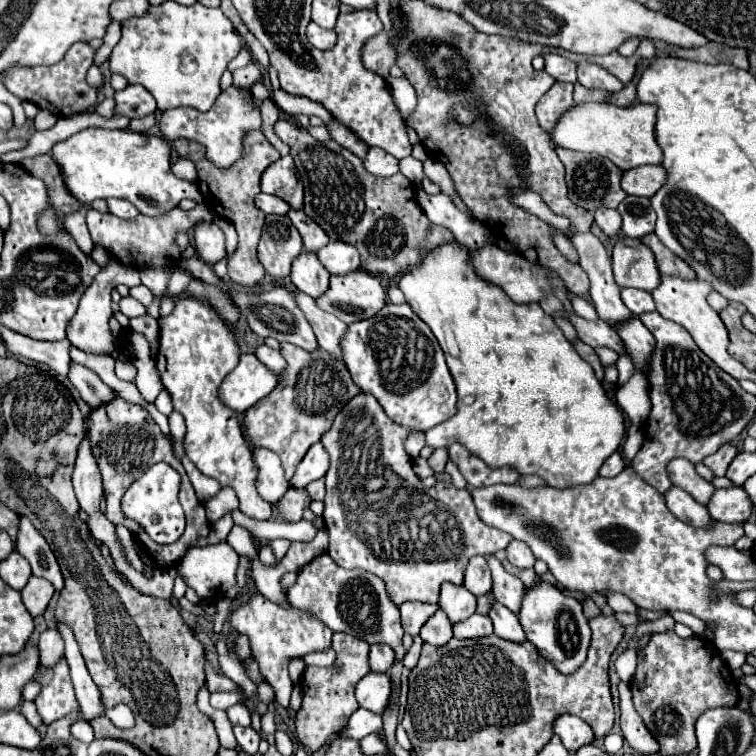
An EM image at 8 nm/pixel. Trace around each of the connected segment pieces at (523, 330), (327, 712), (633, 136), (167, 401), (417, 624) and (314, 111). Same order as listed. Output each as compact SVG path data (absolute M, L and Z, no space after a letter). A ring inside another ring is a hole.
M443 243L439 245L437 249L429 251L423 265L421 267L413 267L411 271L407 271L401 279L399 279L399 289L403 291L405 295L405 301L411 305L411 309L415 311L415 315L419 315L433 331L433 335L437 337L443 353L445 353L445 361L447 361L447 367L455 379L455 385L457 385L457 413L439 423L437 427L429 429L425 433L425 443L433 449L439 449L439 447L451 447L453 443L461 443L469 453L473 453L475 457L483 459L489 467L495 467L495 469L501 469L501 467L513 467L519 475L537 475L541 477L547 485L551 487L575 487L575 485L585 485L585 483L591 483L595 477L597 477L597 471L601 469L603 461L615 453L625 437L625 419L623 419L623 413L621 409L605 395L601 383L597 381L591 365L579 357L579 353L571 347L571 343L565 339L565 335L561 333L561 329L555 325L555 321L539 307L539 303L529 303L529 305L517 305L513 301L507 299L507 295L499 289L499 287L493 287L485 281L481 281L481 277L475 275L473 267L467 265L467 249L457 245L457 243Z
M335 633L335 651L339 659L339 669L333 667L305 667L305 673L301 677L303 687L303 705L297 713L295 725L297 725L297 737L303 745L307 745L311 751L317 751L323 747L335 733L341 731L341 727L347 723L351 713L359 707L355 699L355 685L359 679L363 679L369 669L369 643L363 639L357 639L353 635L341 635Z
M581 103L559 119L551 135L551 141L565 149L599 153L611 159L621 169L633 169L639 165L661 165L661 147L657 147L653 131L655 111L657 107L643 103L633 107L617 107L607 103Z
M163 389L157 396L154 405L161 413L167 416L173 411L171 398L165 389Z
M409 601L403 603L399 607L401 611L401 623L403 623L403 631L409 635L419 635L421 627L425 625L425 621L439 609L439 605L427 605L427 603L419 603L419 601Z
M275 91L273 103L291 117L295 117L295 115L315 115L320 117L326 126L333 120L331 113L321 103L305 99L305 97L293 97L285 91Z

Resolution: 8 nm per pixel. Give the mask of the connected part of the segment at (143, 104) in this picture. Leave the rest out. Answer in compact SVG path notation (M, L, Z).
M127 85L125 89L115 93L117 113L129 119L143 119L145 115L157 109L153 95L141 85Z

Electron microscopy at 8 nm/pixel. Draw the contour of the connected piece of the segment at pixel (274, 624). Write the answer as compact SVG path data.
M253 595L247 605L241 605L231 613L231 627L251 639L253 657L259 661L259 671L265 675L267 683L275 689L275 699L289 707L289 699L294 683L290 678L288 663L291 657L304 657L305 653L331 647L333 631L319 619L303 613L299 609L283 609L281 605L265 599L263 595Z

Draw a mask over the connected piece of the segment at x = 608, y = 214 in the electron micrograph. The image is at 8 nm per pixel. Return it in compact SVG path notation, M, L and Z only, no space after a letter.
M597 209L595 211L595 223L609 237L621 233L621 215L615 209Z

